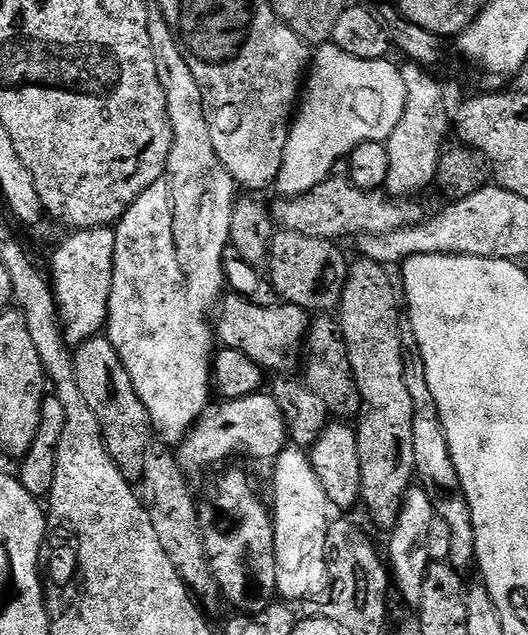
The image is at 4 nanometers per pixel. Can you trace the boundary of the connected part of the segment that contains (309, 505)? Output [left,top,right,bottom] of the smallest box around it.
[274,446,333,599]

